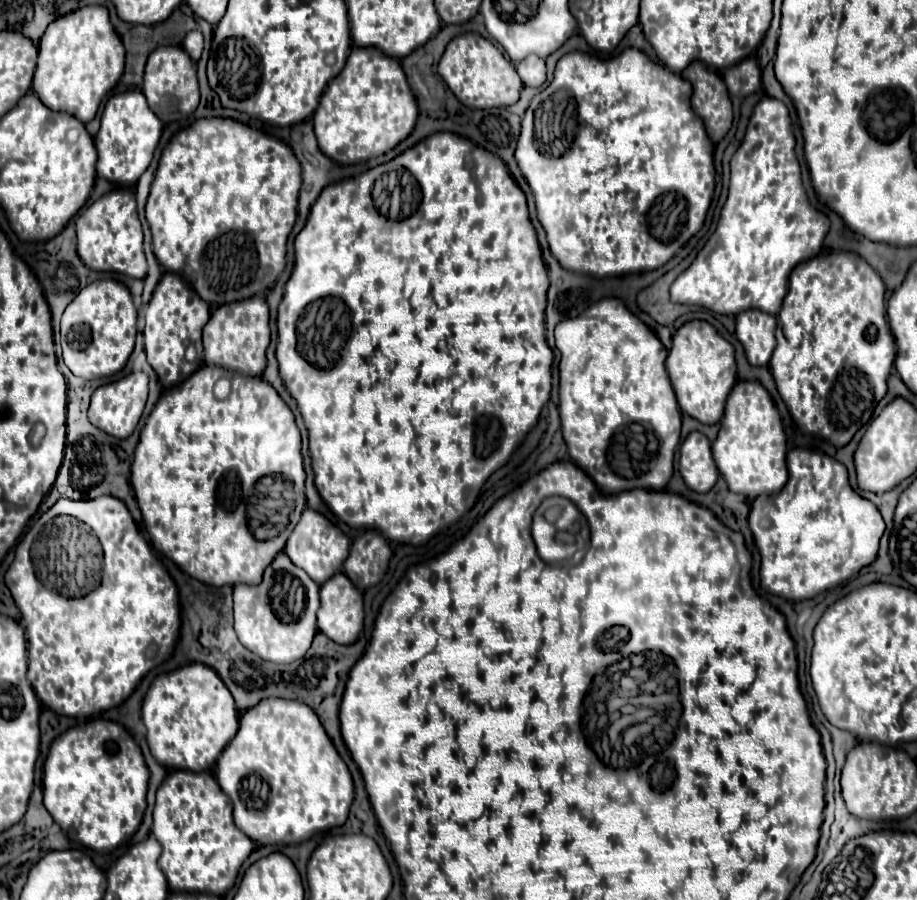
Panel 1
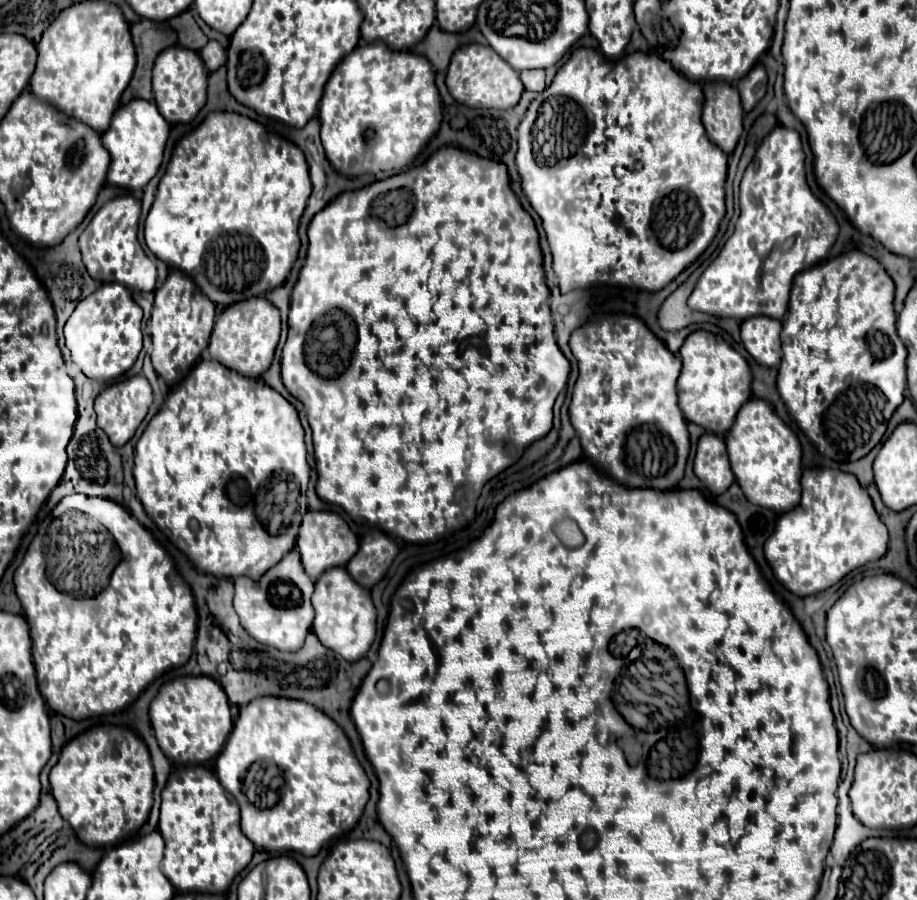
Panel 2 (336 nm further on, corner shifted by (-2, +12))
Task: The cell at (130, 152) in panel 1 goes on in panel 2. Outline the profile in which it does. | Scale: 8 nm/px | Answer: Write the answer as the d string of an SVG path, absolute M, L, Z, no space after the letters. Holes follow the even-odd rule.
M136 98L136 100L130 100L126 106L120 106L112 116L110 128L102 134L104 148L112 156L112 162L108 168L108 184L142 190L148 184L148 180L156 174L162 162L162 152L164 152L168 134L170 134L170 124L160 116L154 102Z

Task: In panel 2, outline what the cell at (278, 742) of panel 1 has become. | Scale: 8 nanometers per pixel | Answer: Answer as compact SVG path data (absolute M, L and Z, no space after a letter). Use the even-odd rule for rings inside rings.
M260 696L252 700L252 704L240 708L234 730L216 760L216 776L238 800L242 832L256 848L268 852L300 852L304 856L318 854L330 838L356 826L370 798L370 782L342 728L316 706L280 696Z

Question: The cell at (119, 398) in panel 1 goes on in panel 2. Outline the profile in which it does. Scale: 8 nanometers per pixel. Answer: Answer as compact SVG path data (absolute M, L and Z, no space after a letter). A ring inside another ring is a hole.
M136 374L132 378L126 378L122 382L116 382L116 384L110 384L108 388L104 388L94 402L94 410L98 414L100 428L108 434L112 444L124 446L134 436L140 422L144 420L150 404L152 404L152 386L142 374Z

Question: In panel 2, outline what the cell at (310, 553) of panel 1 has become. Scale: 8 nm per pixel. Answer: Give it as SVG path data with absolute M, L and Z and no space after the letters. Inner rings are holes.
M308 510L304 514L298 538L300 538L300 550L298 552L302 556L302 564L304 564L306 574L312 580L316 580L328 568L346 566L358 548L358 538L350 530L350 526L342 520L342 516L338 516L336 512L326 512L326 510L322 510L322 512Z

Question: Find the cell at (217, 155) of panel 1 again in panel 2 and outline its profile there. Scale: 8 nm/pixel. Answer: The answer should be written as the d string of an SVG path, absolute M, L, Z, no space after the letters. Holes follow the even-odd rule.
M210 112L198 128L176 144L148 212L144 238L162 262L190 276L214 304L228 306L238 300L262 296L286 280L298 256L298 222L310 192L308 164L296 144L268 132L248 116Z

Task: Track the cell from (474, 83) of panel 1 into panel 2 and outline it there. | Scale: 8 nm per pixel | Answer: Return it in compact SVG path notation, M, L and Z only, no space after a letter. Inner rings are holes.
M466 44L460 46L450 62L446 86L456 102L466 104L470 108L496 108L506 110L518 104L524 86L518 78L518 72L500 56L492 46L484 44Z

